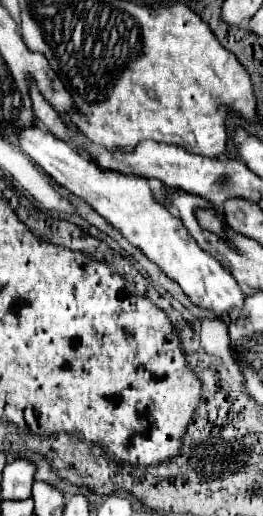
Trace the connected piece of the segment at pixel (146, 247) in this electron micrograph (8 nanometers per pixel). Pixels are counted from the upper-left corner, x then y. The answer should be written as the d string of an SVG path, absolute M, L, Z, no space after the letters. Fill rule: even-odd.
M38 126L20 132L20 148L62 188L86 200L102 218L106 218L116 230L120 230L130 244L140 248L152 262L162 268L162 272L176 280L194 306L224 312L244 306L246 294L242 292L238 282L194 242L186 226L176 216L172 216L172 212L164 204L154 200L146 178L100 170L96 164L80 156L68 142L56 140L52 134L44 132Z

